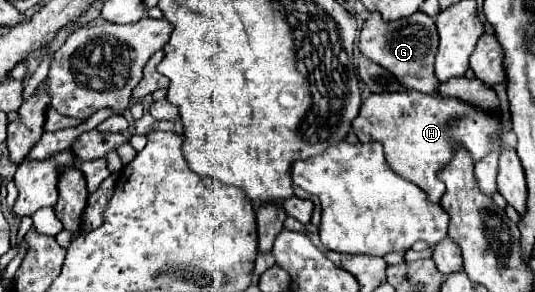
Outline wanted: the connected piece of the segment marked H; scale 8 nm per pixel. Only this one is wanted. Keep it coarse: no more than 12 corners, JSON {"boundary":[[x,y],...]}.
{"boundary":[[370,93],[352,131],[440,203],[456,149],[502,147],[502,111]]}

